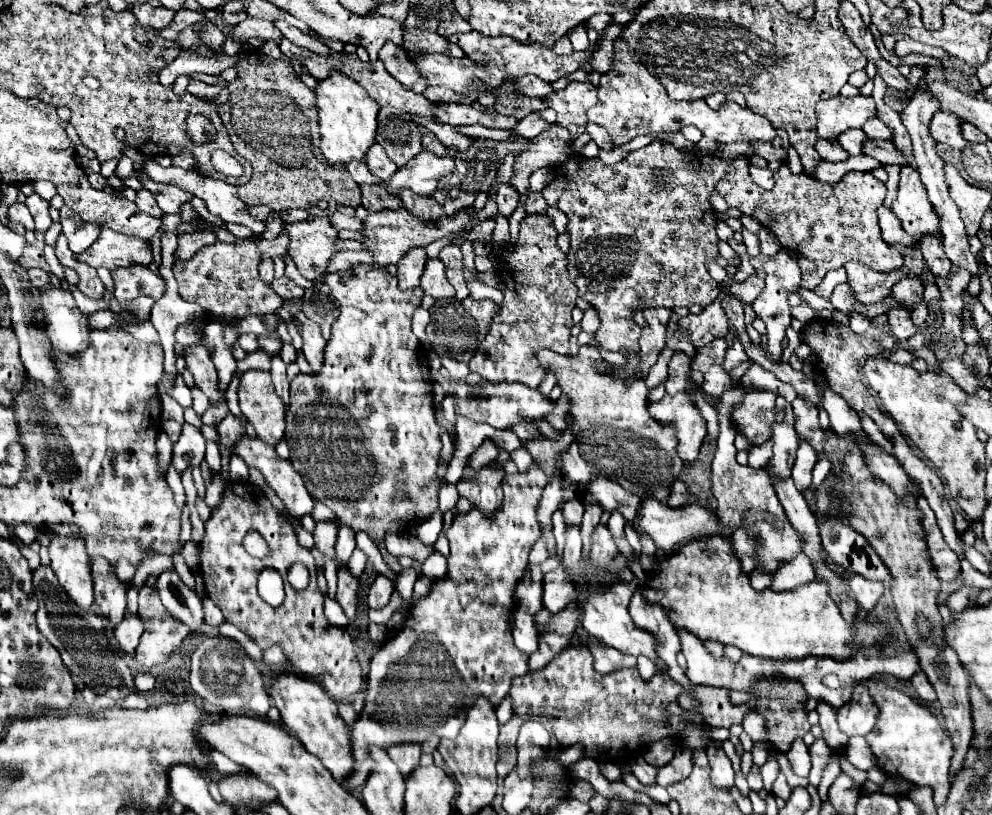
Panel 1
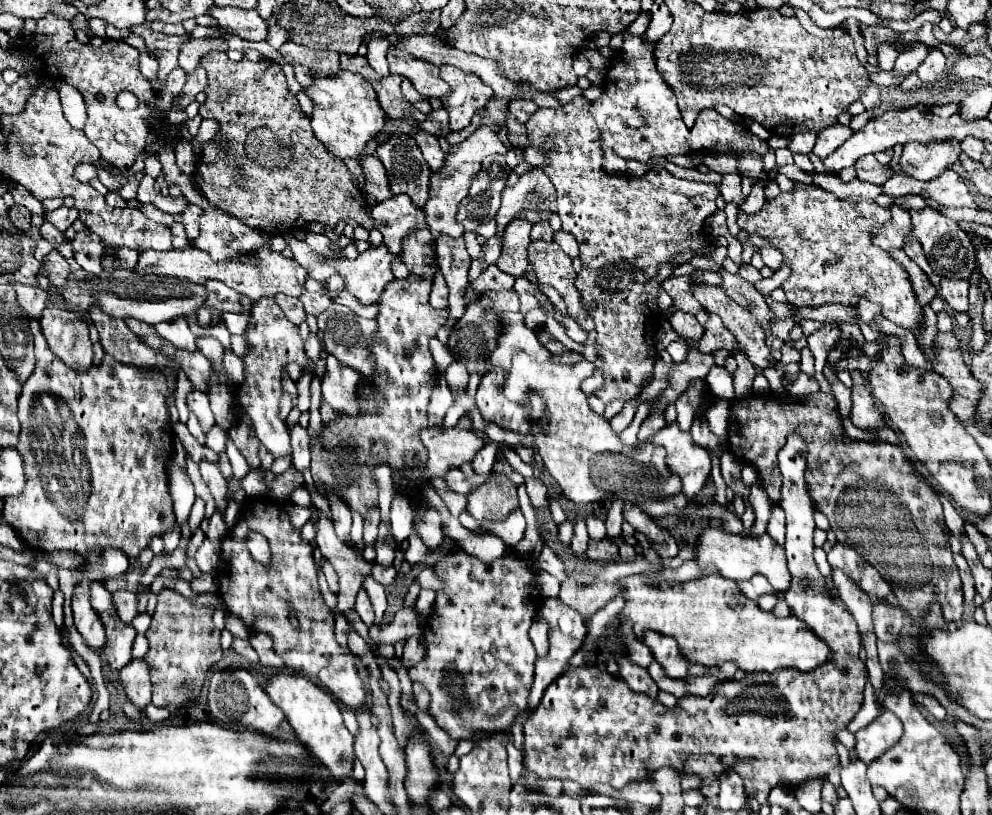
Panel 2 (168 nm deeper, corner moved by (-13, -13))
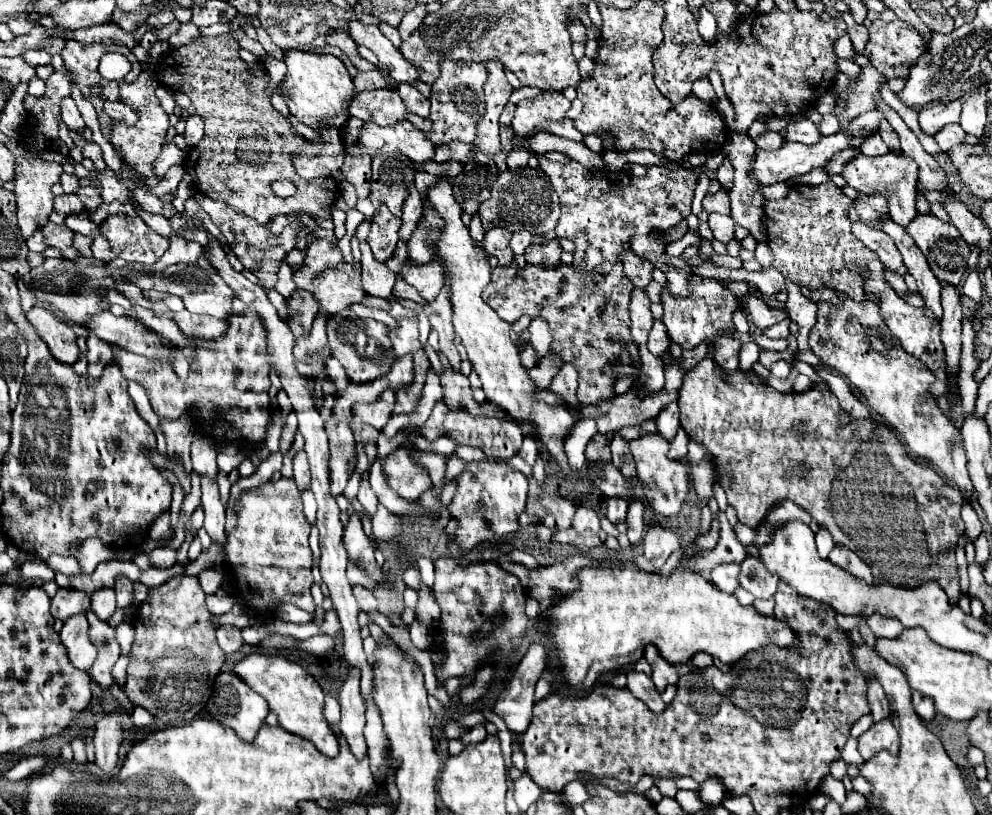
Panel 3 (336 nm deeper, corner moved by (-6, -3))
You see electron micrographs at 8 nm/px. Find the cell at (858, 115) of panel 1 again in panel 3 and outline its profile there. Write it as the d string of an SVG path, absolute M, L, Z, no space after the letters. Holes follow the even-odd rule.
M800 115L800 117L796 119L796 123L792 123L792 125L788 127L786 141L796 141L796 143L804 143L804 145L818 143L818 141L820 141L818 125L814 125L810 119L806 119L806 117Z

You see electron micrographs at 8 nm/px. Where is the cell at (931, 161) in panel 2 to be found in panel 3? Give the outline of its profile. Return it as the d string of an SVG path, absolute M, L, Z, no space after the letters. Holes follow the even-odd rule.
M888 151L886 155L878 157L866 157L866 155L856 155L842 171L842 177L846 183L860 193L884 193L888 197L888 209L890 209L890 219L902 227L908 227L908 223L916 217L916 181L918 181L918 167L908 159L904 153L892 153Z

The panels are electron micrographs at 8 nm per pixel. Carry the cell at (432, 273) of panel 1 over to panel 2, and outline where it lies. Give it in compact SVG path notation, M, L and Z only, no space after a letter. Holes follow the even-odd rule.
M437 273L433 289L431 289L431 305L437 307L437 309L445 309L447 307L447 283L445 283L441 273Z

